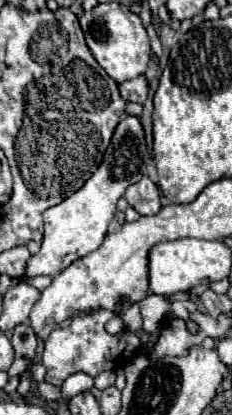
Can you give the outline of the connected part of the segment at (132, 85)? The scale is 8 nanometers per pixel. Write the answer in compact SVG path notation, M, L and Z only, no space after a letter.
M140 75L140 77L136 77L136 79L124 81L124 83L120 85L120 95L122 95L126 101L144 103L144 101L146 101L146 95L148 95L146 75Z

